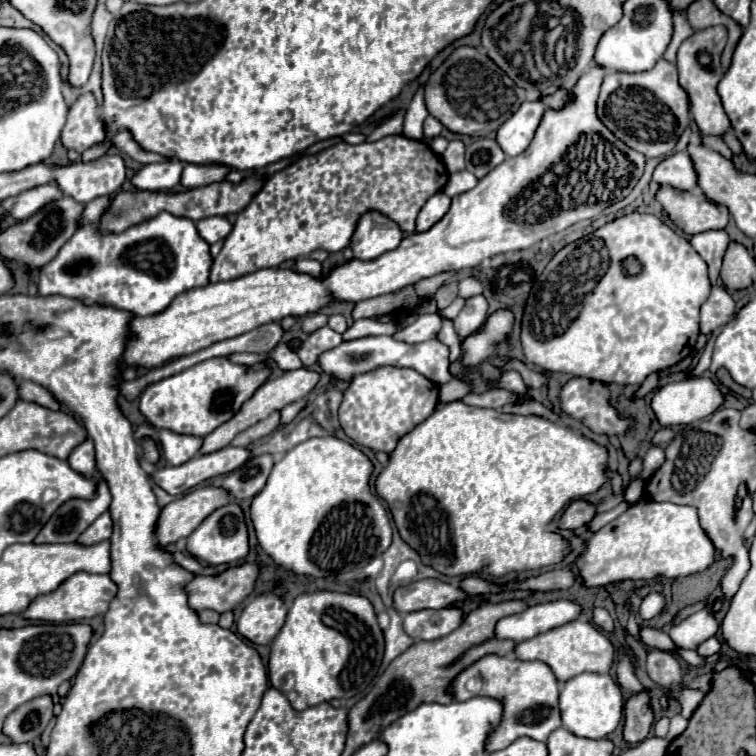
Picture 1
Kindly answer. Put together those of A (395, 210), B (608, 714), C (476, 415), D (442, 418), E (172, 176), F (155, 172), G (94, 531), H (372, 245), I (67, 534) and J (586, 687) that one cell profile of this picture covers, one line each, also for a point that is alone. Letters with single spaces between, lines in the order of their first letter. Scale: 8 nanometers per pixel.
A
B J
C D
E F
G
H
I

